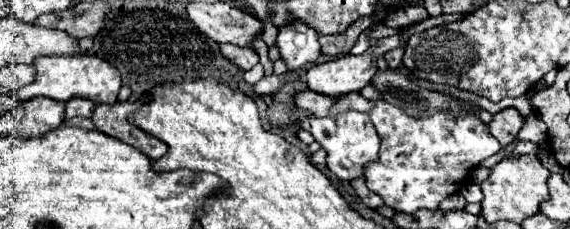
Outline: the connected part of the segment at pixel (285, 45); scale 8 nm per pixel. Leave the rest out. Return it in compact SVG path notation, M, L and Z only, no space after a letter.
M291 22L279 28L277 48L287 64L287 72L303 70L307 64L315 64L321 56L317 32L301 22Z

